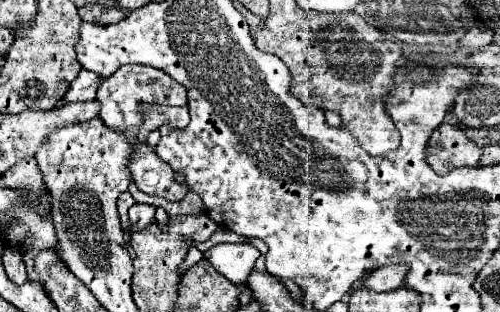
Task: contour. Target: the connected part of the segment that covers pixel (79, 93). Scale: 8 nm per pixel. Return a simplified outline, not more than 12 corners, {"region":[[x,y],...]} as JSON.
{"region":[[81,69],[63,103],[93,101],[103,79]]}

